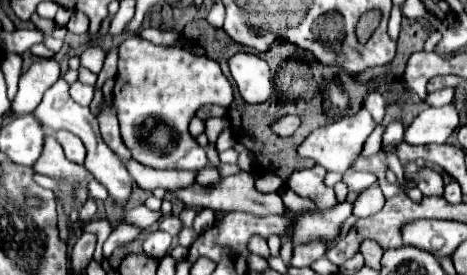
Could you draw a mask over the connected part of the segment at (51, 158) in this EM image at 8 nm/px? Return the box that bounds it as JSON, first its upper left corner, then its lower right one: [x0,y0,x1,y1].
[33,134,91,206]

